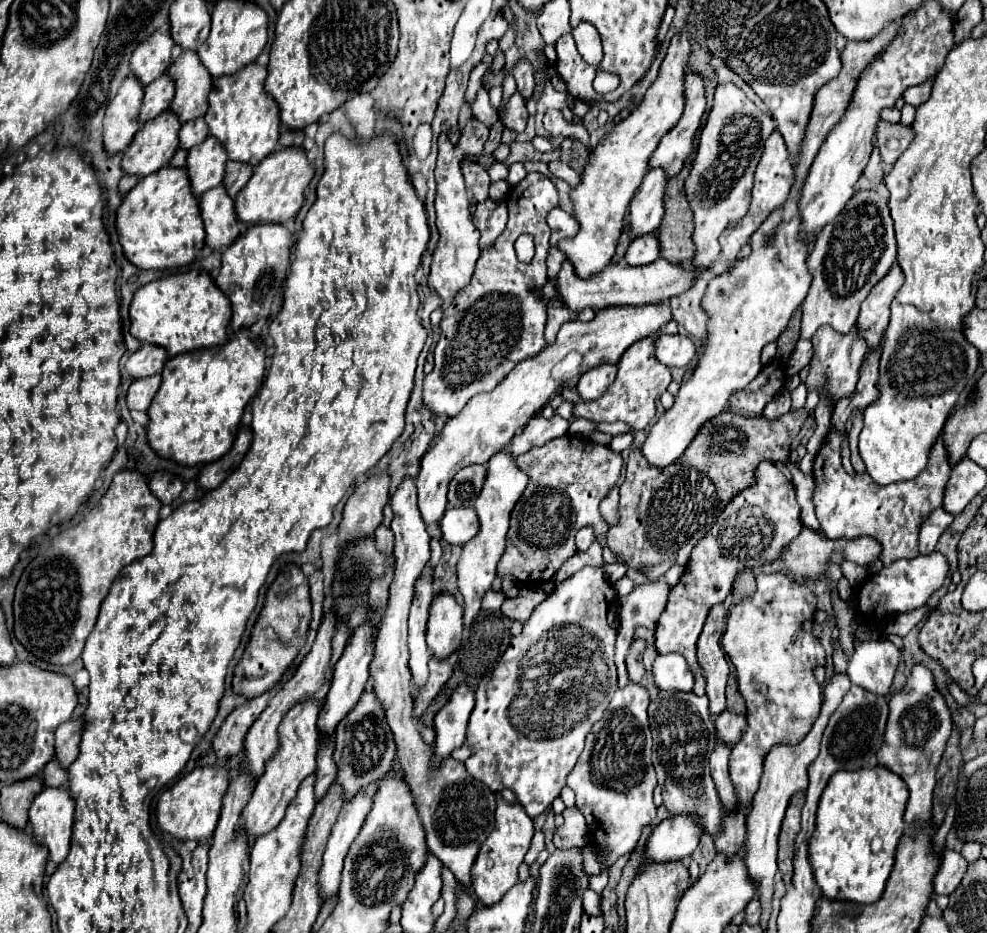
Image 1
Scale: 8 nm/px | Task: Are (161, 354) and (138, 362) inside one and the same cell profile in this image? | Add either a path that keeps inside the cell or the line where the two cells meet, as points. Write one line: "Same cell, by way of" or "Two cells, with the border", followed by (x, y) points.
Same cell, by way of (149, 359), (144, 364)

